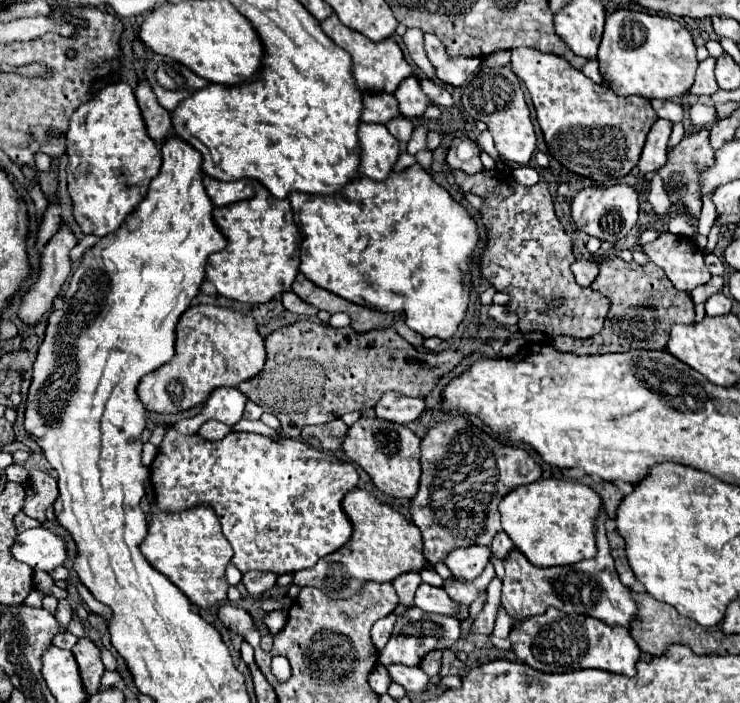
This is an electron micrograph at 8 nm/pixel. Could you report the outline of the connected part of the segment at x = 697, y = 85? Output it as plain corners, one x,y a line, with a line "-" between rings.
710,56
704,62
698,64
696,80
694,80
692,88
690,88
690,94
694,94
694,96
702,96
702,94
710,96
710,94
714,94
718,90
718,84
714,80
714,64
716,64
716,58
710,58

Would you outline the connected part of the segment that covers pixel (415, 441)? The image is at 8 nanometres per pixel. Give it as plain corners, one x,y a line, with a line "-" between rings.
362,416
356,424
348,428
348,434
344,436
342,442
342,450
352,462
366,470
366,474
372,478
378,490
394,498
406,500
410,500
410,496
418,492
418,480
422,474
420,438
408,426
380,420
376,416

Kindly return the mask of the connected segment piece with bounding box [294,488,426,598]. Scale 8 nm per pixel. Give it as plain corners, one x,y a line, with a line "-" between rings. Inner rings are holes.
362,488
350,490
342,498
342,510
352,522
350,542
344,544
344,548
318,560
316,566
298,570
294,574
294,584
314,586
320,580
320,588
324,588
324,592
332,598
350,598
362,588
366,580
392,582
404,572
420,572
424,568
426,560
422,556
422,534
400,512
388,504
382,504
374,494
-
316,570
320,570
320,578

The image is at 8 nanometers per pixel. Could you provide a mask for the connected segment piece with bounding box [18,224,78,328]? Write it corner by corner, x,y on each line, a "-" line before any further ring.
62,224
62,228
52,236
52,240
44,246
42,250
42,256
40,256
40,272
38,272
38,278
34,280
34,284
30,286
30,290
22,296
22,302
20,302
20,310
18,310
18,318
28,324
30,328
38,326
38,322
42,320
42,316
52,308
52,302
60,296
60,290
72,270
72,264
70,264
70,258
68,258
68,252
78,244
78,238
74,236
74,232

